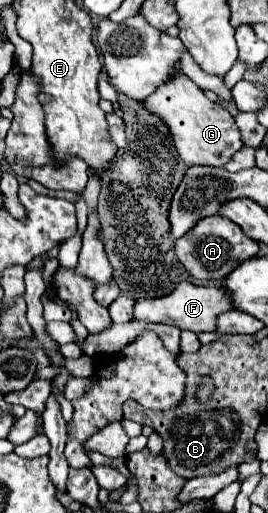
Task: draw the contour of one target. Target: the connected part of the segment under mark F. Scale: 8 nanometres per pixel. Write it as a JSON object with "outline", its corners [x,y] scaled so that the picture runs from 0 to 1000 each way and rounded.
{"outline":[[[668,552],[638,575],[593,583],[519,583],[504,591],[504,622],[541,622],[563,630],[623,630],[668,641],[705,641],[720,649],[802,645],[810,618],[869,602],[869,591],[854,583],[862,579],[840,559],[735,559],[713,552]]]}

